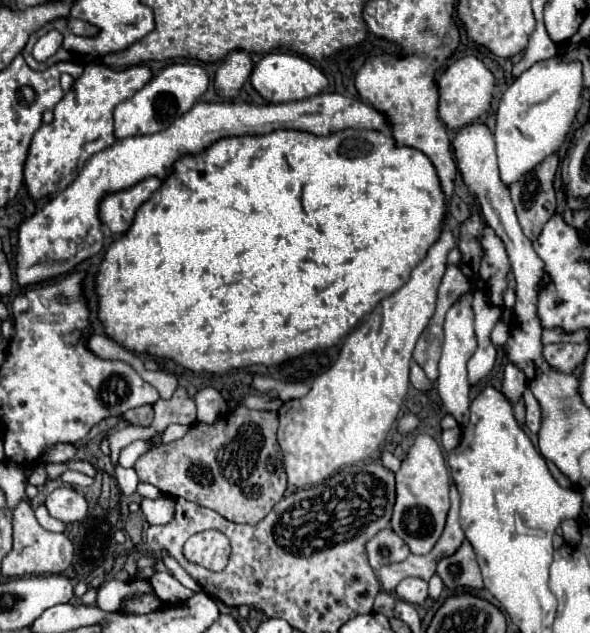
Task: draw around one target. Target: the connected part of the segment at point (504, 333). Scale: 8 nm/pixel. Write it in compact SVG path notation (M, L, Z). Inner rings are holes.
M499 321L491 333L491 341L493 345L497 347L503 347L507 343L507 337L509 337L509 325L505 325L503 321Z

